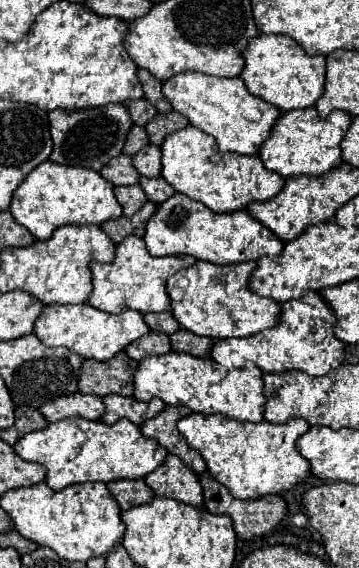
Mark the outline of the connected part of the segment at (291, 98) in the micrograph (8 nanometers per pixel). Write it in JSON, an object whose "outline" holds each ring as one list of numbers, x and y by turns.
{"outline":[[259,35,243,51,245,69,241,79,251,95,279,107,281,111,305,109,317,103,325,91,325,57,305,55,301,45,287,35]]}

